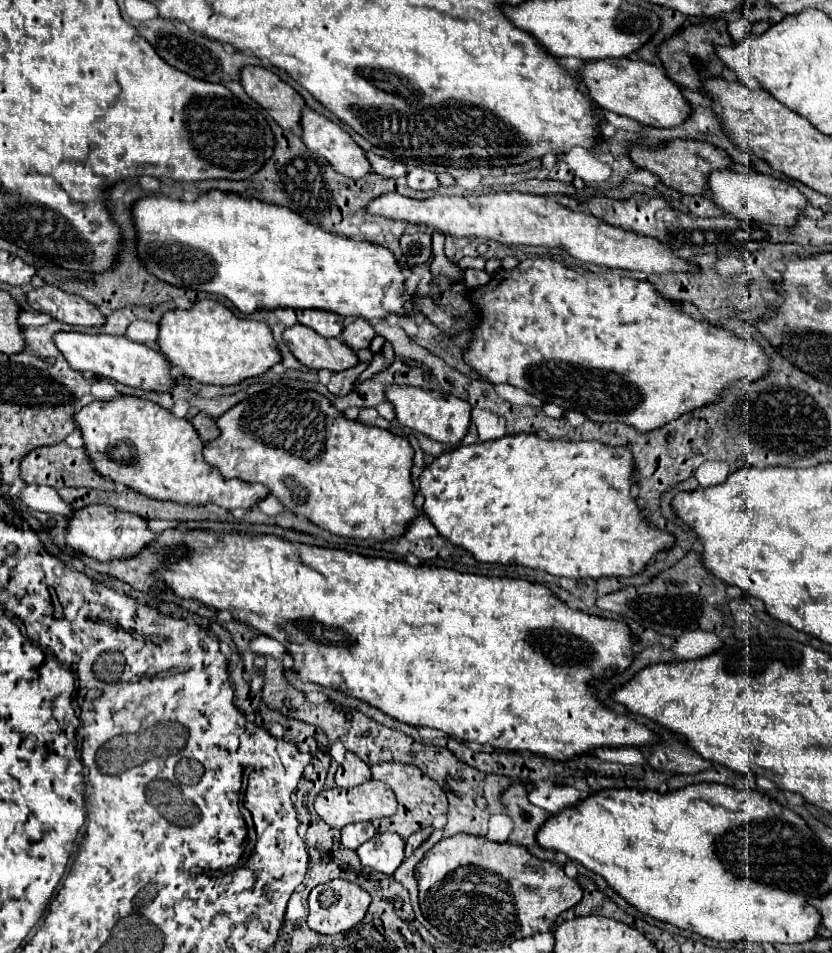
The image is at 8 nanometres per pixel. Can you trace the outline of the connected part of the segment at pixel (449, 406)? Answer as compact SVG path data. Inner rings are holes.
M388 388L388 400L396 408L396 420L412 430L426 434L428 438L444 444L458 444L470 426L470 410L472 406L466 400L456 396L448 396L444 392L428 392L422 388Z

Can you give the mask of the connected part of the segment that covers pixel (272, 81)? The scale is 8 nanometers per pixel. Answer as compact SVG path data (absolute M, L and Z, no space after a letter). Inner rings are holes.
M248 66L242 70L242 86L246 94L256 100L270 116L286 130L298 130L302 108L306 106L304 98L276 74L266 68Z

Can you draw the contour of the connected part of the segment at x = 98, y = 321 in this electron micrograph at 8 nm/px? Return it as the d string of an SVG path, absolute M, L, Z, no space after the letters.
M42 286L30 290L28 304L36 312L46 312L56 320L72 326L102 326L106 322L106 318L94 304L84 300L82 296L62 292L56 286Z

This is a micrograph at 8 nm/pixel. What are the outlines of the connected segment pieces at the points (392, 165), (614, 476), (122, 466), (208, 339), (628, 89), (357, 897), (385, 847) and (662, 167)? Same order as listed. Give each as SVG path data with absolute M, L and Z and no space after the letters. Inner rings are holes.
M368 152L366 156L368 156L368 160L370 160L370 164L372 164L372 170L374 170L376 174L388 176L388 178L406 176L406 166L404 166L400 160L390 160L390 158L372 154L372 152Z
M512 434L488 444L460 446L434 458L420 476L424 514L452 544L466 548L478 562L522 564L554 576L604 578L634 576L662 550L674 546L674 536L650 526L632 496L634 456L624 446L592 442L542 440L536 434Z
M118 396L110 402L92 402L84 406L76 414L76 424L82 432L82 438L86 442L86 450L90 454L90 460L94 462L94 468L120 484L126 484L128 488L142 492L144 496L150 496L154 500L170 500L178 504L190 504L190 506L204 506L204 504L216 504L226 510L234 508L254 508L260 500L264 500L270 490L264 484L250 484L238 478L224 478L216 466L210 466L204 456L202 448L204 442L200 440L198 432L186 418L176 418L170 410L150 402L140 400L136 396Z
M200 300L192 310L166 312L160 320L158 346L174 366L182 366L188 378L216 386L240 384L246 378L262 376L282 360L266 322L238 318L230 308L216 300Z
M608 58L586 62L586 68L578 72L580 82L588 88L588 96L604 110L634 118L646 126L654 128L674 128L686 122L692 106L684 98L680 86L668 78L662 66L630 60L630 58Z
M330 880L324 882L320 886L316 886L310 892L308 898L308 926L320 934L340 934L346 932L350 928L354 928L366 914L368 906L370 906L370 894L360 888L358 884L352 884L348 880Z
M374 834L368 842L358 848L360 862L384 874L394 874L394 870L404 860L404 840L396 834Z
M672 140L666 148L658 150L646 150L642 146L634 146L630 152L630 158L638 168L644 168L652 174L656 174L666 186L682 192L682 194L706 194L708 192L708 176L714 170L730 170L734 164L730 156L708 142L700 140Z

